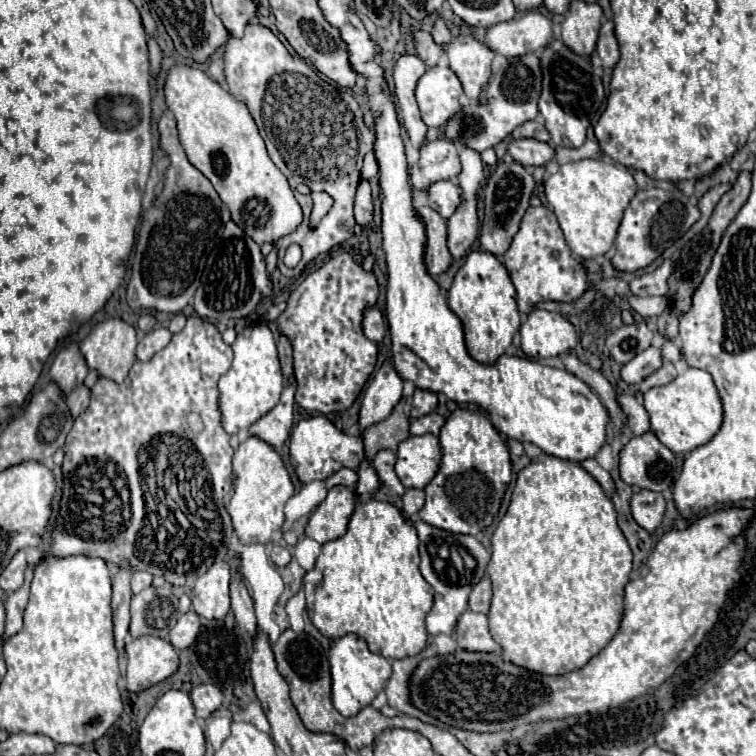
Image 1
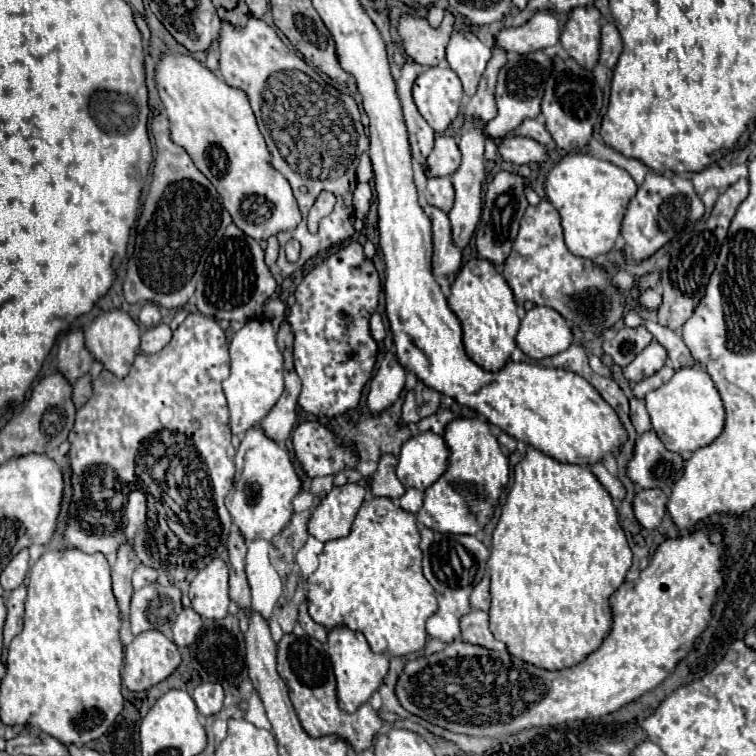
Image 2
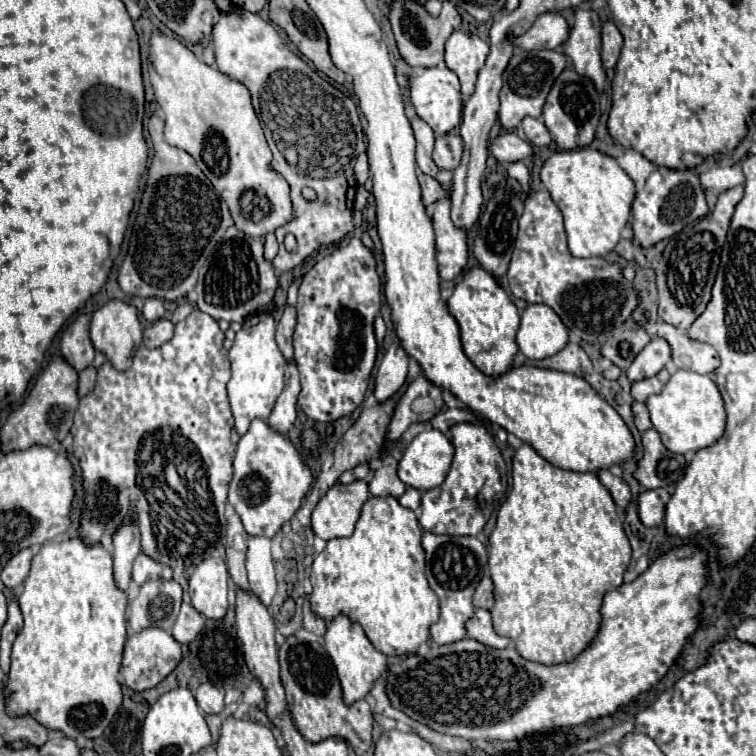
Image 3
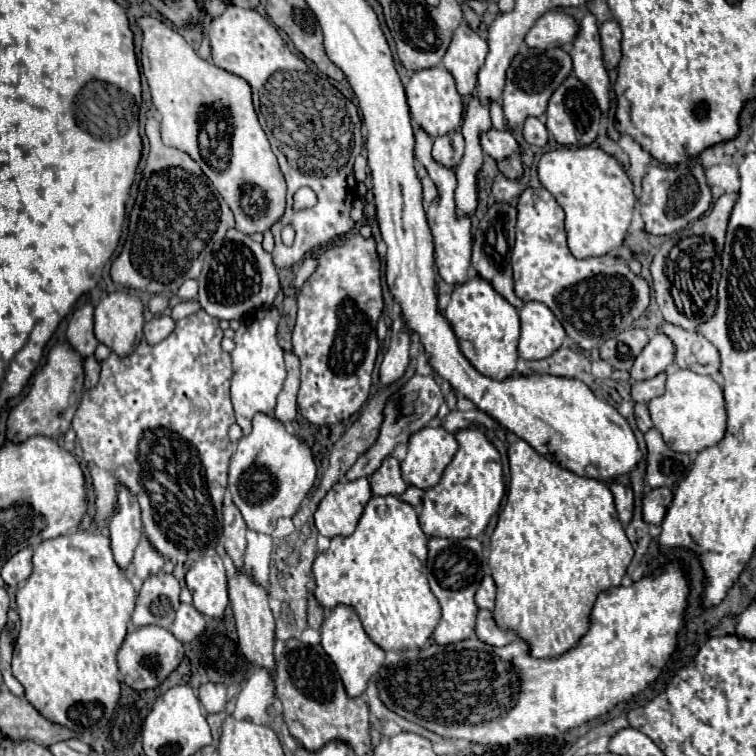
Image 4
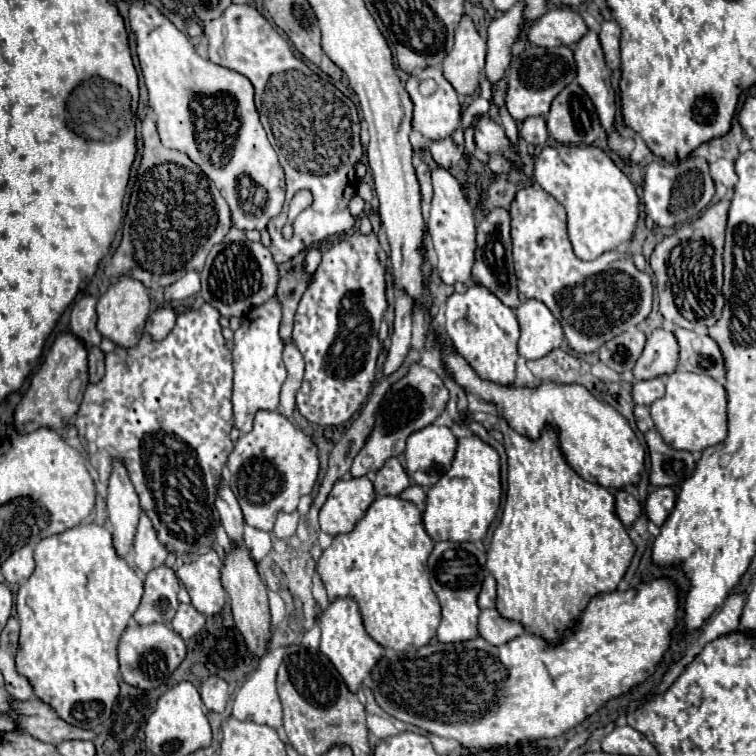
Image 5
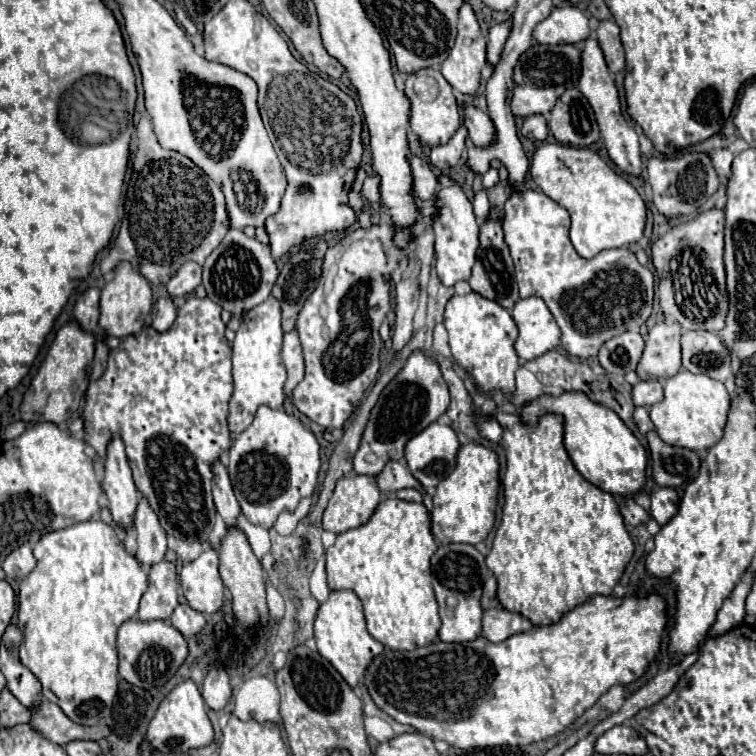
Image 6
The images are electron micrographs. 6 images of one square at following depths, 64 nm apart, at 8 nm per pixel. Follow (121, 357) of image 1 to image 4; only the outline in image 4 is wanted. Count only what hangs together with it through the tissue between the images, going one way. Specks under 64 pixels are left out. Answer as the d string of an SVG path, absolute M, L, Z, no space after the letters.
M132 288L114 290L112 294L104 296L94 310L94 334L98 342L110 346L112 352L116 352L118 356L128 356L134 350L134 346L138 346L138 342L142 340L142 326L144 326L144 304L138 292Z

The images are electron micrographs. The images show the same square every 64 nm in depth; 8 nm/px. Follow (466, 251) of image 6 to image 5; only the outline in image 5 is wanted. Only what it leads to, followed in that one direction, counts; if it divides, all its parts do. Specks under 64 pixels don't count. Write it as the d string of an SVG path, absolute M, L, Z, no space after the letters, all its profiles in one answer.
M444 168L432 172L434 182L434 198L432 210L428 220L428 230L434 238L434 250L438 254L436 270L444 284L468 282L470 270L474 264L474 250L476 250L476 224L474 224L474 210L468 204L458 180Z

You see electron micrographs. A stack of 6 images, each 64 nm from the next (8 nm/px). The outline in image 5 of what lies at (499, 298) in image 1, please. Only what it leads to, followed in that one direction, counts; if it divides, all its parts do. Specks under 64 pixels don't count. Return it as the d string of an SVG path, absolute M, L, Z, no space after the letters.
M472 284L466 294L450 296L446 302L446 332L452 348L474 368L474 372L488 382L500 386L514 384L514 364L518 360L518 320L514 312L504 306L486 288Z

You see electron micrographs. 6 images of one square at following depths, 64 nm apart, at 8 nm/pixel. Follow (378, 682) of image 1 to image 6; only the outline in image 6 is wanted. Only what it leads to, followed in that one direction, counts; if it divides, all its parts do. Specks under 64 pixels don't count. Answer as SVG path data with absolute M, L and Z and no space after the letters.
M332 590L326 602L320 604L314 620L314 638L322 658L326 658L352 688L356 688L358 680L364 676L370 660L384 650L384 646L368 634L362 602L352 590Z

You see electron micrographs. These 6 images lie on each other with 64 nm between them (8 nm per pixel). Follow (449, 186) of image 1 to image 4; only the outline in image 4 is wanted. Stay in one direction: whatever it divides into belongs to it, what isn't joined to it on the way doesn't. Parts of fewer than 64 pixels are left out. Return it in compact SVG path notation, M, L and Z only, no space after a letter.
M418 164L418 168L416 168L416 172L418 172L418 178L422 184L422 192L423 192L423 206L426 210L427 205L430 205L432 200L436 198L436 188L434 188L434 182L430 180L430 176L426 174L426 168L422 166L422 164Z

